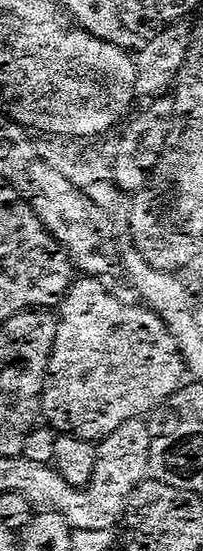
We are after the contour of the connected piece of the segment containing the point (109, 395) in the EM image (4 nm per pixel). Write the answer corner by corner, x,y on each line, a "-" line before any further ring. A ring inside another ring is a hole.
81,276
70,286
59,303
57,335
49,353
49,369
41,388
39,407
57,434
71,434
94,444
118,430
132,418
145,416
152,406
160,407
183,385
187,371
179,344
160,316
144,304
136,306
112,294
97,276

